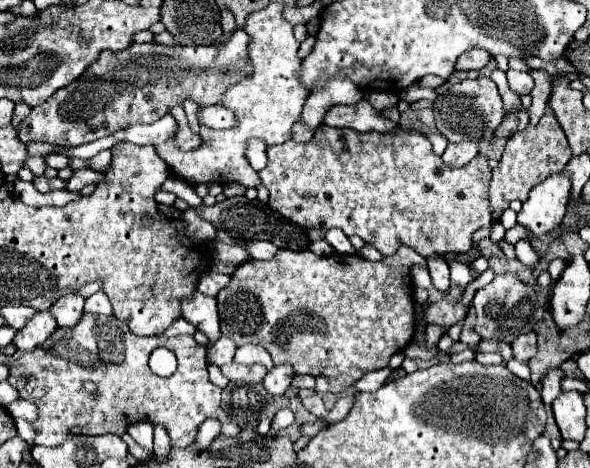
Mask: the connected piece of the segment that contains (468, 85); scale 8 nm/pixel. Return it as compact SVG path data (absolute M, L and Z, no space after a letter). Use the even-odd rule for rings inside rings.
M477 77L473 81L465 79L453 85L445 95L439 95L435 99L433 111L435 111L435 125L449 143L471 141L471 139L489 141L495 129L503 121L503 103L501 103L497 85L491 77Z

